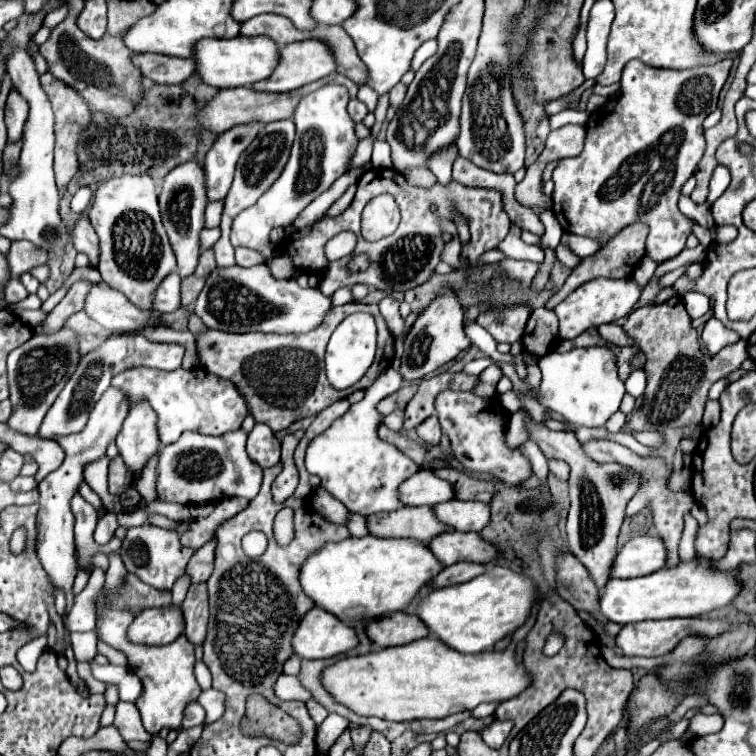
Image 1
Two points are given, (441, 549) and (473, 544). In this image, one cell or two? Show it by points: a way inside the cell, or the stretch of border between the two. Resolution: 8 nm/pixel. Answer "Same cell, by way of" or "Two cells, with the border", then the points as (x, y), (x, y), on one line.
Same cell, by way of (455, 544)

